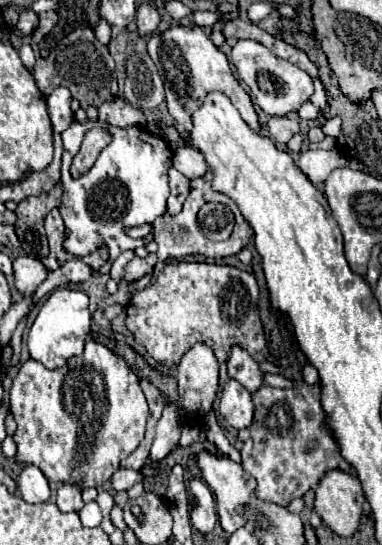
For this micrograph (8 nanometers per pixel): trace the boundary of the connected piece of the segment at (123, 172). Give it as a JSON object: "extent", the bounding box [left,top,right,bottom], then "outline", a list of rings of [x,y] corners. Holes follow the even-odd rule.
{"extent":[60,121,174,273],"outline":[[[86,121],[84,125],[72,123],[64,133],[64,155],[62,155],[62,205],[60,205],[60,215],[66,223],[66,229],[70,231],[68,239],[64,241],[64,249],[76,257],[84,257],[98,249],[100,245],[106,245],[110,249],[110,259],[98,269],[98,273],[110,273],[112,261],[126,249],[138,249],[152,241],[152,235],[146,239],[130,239],[124,235],[124,227],[134,227],[134,225],[152,225],[160,215],[166,213],[166,199],[170,195],[168,189],[168,169],[172,167],[172,157],[174,151],[170,145],[160,139],[152,137],[144,127],[112,127],[112,125],[102,125],[100,121]],[[92,127],[104,127],[110,131],[112,141],[108,147],[102,149],[100,157],[96,159],[94,167],[82,175],[80,179],[70,177],[70,165],[74,155],[80,149],[80,143],[84,139],[84,133]]]}

